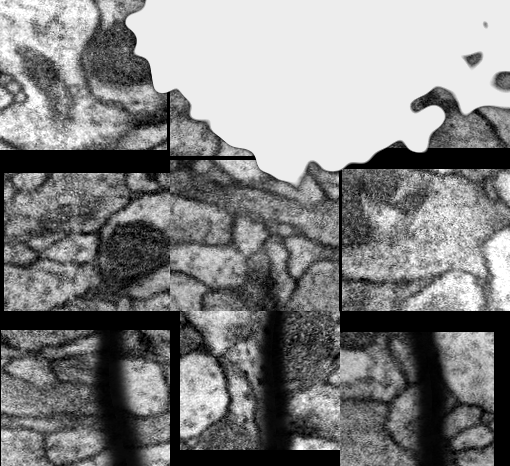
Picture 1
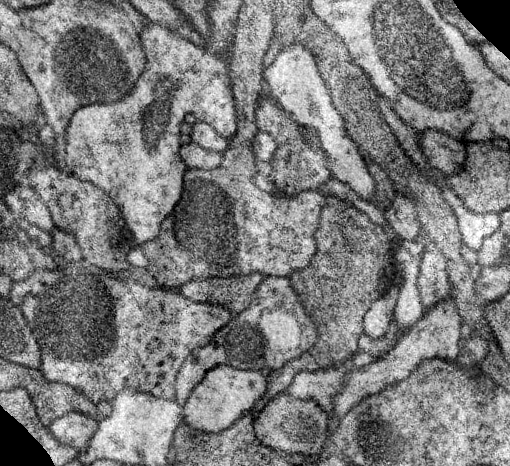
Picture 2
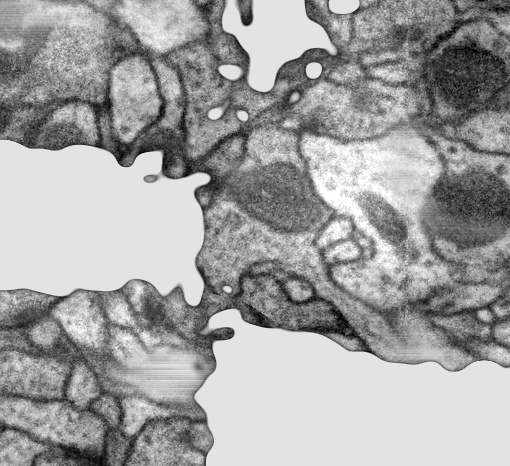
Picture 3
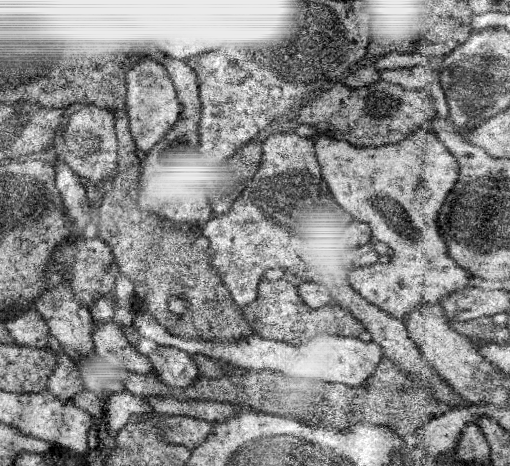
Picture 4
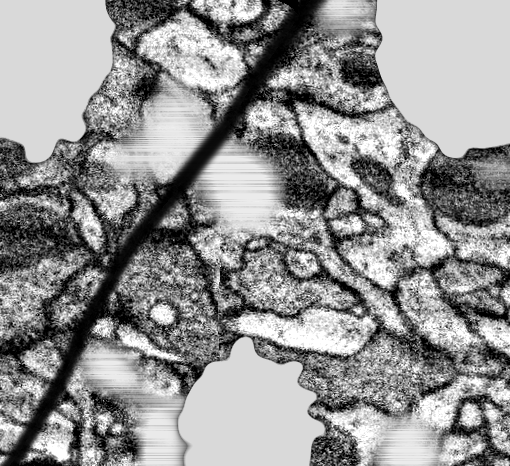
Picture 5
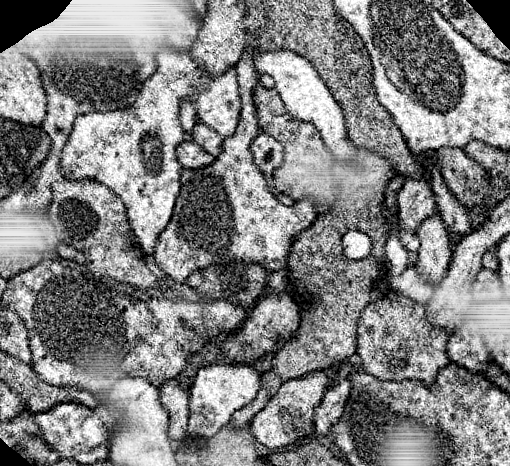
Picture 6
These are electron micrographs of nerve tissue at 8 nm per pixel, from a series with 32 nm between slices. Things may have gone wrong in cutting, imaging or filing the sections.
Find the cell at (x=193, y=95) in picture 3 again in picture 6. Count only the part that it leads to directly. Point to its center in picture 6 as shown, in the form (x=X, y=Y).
(x=83, y=332)

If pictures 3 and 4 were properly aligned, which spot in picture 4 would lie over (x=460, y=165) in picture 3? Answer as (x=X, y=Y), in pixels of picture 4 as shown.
(x=477, y=170)

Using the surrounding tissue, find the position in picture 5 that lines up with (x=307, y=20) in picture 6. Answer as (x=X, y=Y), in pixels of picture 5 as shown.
(x=380, y=381)

